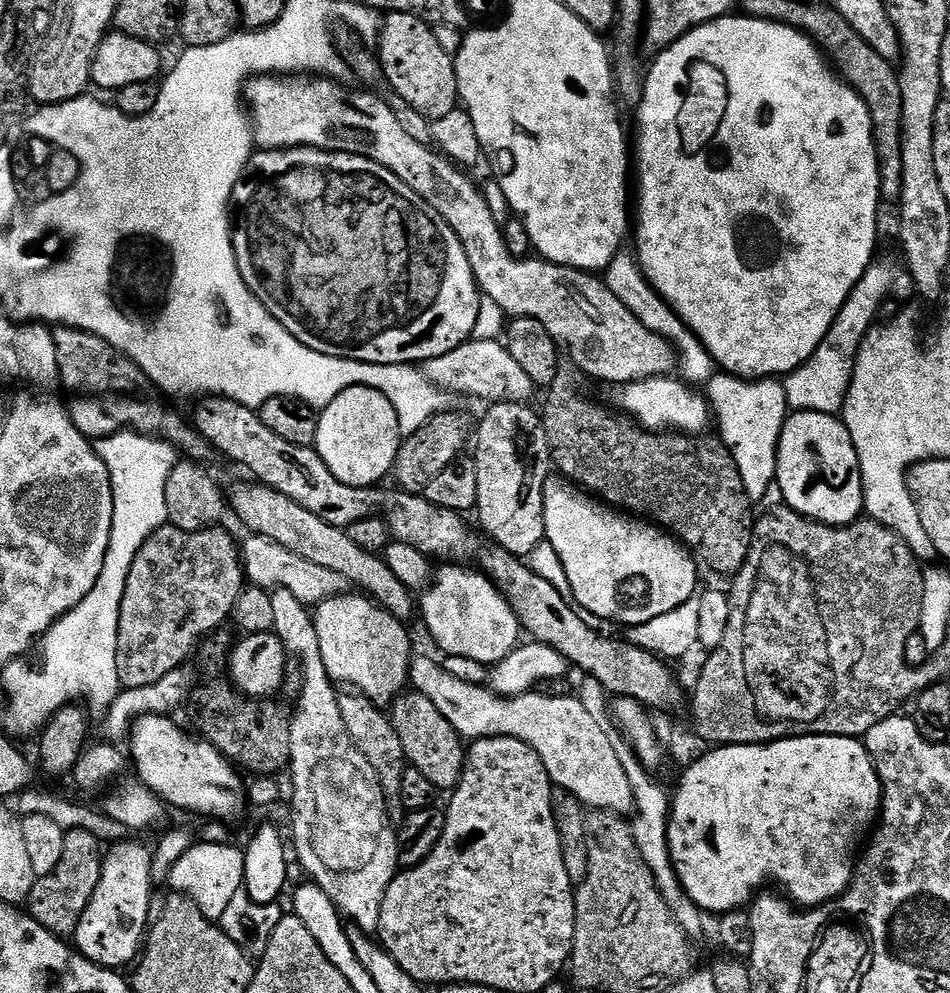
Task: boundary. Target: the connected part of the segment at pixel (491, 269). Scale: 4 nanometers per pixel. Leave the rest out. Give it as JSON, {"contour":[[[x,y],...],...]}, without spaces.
{"contour":[[[261,74],[251,77],[243,89],[242,96],[246,101],[252,125],[252,139],[255,147],[260,150],[278,150],[279,148],[318,148],[325,152],[349,152],[352,156],[364,156],[388,168],[414,194],[418,194],[458,234],[462,246],[466,250],[466,258],[470,258],[470,270],[474,270],[476,285],[481,293],[488,296],[508,315],[508,318],[525,316],[534,318],[534,322],[542,322],[546,330],[554,338],[557,348],[565,357],[568,356],[588,376],[596,380],[605,380],[608,384],[623,386],[634,380],[649,380],[655,376],[672,376],[678,368],[676,350],[666,338],[654,334],[654,330],[646,330],[642,322],[614,294],[599,275],[584,272],[580,268],[567,268],[561,264],[551,264],[543,258],[520,259],[507,249],[504,241],[504,230],[494,222],[494,217],[487,204],[487,198],[479,187],[472,185],[467,171],[453,164],[447,156],[435,147],[414,142],[398,118],[394,118],[394,110],[390,110],[387,99],[380,100],[375,91],[351,92],[343,88],[343,83],[331,78],[277,78],[272,74]]]}

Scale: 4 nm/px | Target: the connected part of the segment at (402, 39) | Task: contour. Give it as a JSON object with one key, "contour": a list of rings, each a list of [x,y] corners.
{"contour":[[[390,12],[383,17],[378,37],[378,59],[387,87],[406,98],[430,122],[442,118],[442,114],[450,114],[458,106],[460,94],[453,53],[448,53],[432,32],[435,32],[433,25],[427,20],[405,12]]]}

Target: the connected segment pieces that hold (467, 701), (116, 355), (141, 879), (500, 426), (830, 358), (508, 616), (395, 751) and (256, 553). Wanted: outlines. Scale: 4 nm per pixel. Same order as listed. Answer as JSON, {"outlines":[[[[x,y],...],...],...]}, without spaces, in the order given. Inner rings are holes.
{"outlines":[[[[413,655],[408,665],[408,679],[411,687],[420,692],[438,710],[442,710],[442,718],[454,726],[454,730],[465,741],[481,740],[487,736],[509,736],[518,738],[518,742],[526,742],[542,758],[542,766],[546,766],[548,777],[556,788],[565,788],[570,794],[580,799],[580,803],[592,810],[602,812],[619,812],[628,814],[633,811],[632,787],[630,778],[626,778],[626,770],[622,770],[622,762],[615,752],[613,737],[608,737],[605,725],[599,724],[590,716],[589,711],[575,695],[543,696],[540,690],[525,692],[522,696],[497,696],[491,688],[470,682],[462,682],[462,678],[454,678],[446,674],[443,663],[439,659],[431,660],[428,656]]],[[[56,326],[51,329],[51,334],[56,347],[58,370],[60,371],[60,382],[63,391],[65,393],[72,392],[72,397],[67,397],[66,400],[68,417],[72,419],[74,426],[78,426],[78,430],[84,436],[103,438],[125,430],[131,430],[142,436],[156,436],[159,434],[173,448],[179,450],[193,462],[208,462],[208,459],[214,456],[214,449],[206,442],[206,438],[202,438],[187,419],[179,420],[178,417],[171,416],[164,409],[163,402],[165,403],[165,401],[161,399],[157,389],[153,387],[144,371],[133,360],[129,360],[114,346],[110,346],[105,340],[90,334],[86,330]]],[[[128,838],[113,843],[107,849],[102,863],[104,869],[94,890],[94,898],[90,898],[90,906],[86,906],[78,922],[74,947],[80,955],[99,964],[101,968],[120,970],[123,964],[131,965],[137,959],[146,940],[146,929],[150,924],[148,911],[152,908],[154,886],[151,853],[148,848],[146,850]]],[[[496,402],[480,420],[480,429],[474,432],[474,459],[478,470],[478,502],[475,515],[480,515],[480,524],[495,547],[510,554],[527,558],[534,546],[544,538],[544,483],[553,471],[552,451],[546,438],[541,413],[524,402]]],[[[874,262],[862,274],[854,290],[846,298],[842,310],[834,318],[826,338],[822,338],[814,354],[801,368],[788,373],[783,381],[789,409],[798,412],[821,412],[835,416],[843,413],[844,399],[852,381],[852,371],[856,365],[856,355],[864,336],[877,323],[876,315],[884,304],[884,299],[892,292],[892,272],[886,265]]],[[[448,566],[435,573],[434,579],[429,583],[424,596],[419,597],[418,612],[424,615],[424,624],[432,635],[432,640],[441,648],[444,656],[457,656],[458,658],[474,658],[474,662],[494,666],[502,662],[515,650],[522,640],[522,629],[514,610],[506,602],[506,598],[496,589],[495,584],[479,570],[464,568],[468,566]]],[[[341,695],[339,697],[342,722],[346,722],[346,730],[354,742],[354,746],[358,746],[362,758],[366,758],[366,762],[370,762],[370,766],[374,766],[374,774],[378,774],[378,782],[384,791],[384,801],[386,802],[389,821],[399,821],[406,812],[404,803],[400,797],[402,774],[406,767],[402,742],[394,730],[391,719],[389,719],[385,713],[383,716],[383,714],[380,713],[383,711],[381,711],[377,705],[371,704],[371,702],[362,695],[347,695],[348,696]]],[[[245,535],[243,544],[239,545],[240,562],[244,566],[245,577],[253,585],[267,590],[285,588],[298,598],[298,602],[309,606],[321,604],[330,596],[339,596],[349,591],[350,585],[342,574],[334,570],[322,570],[314,562],[306,562],[306,558],[298,558],[298,554],[290,554],[286,546],[278,546],[278,542],[270,542],[265,536]]]]}

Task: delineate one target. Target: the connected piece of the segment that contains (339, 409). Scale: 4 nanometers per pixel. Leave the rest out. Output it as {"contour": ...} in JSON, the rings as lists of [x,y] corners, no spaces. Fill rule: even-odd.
{"contour":[[[373,388],[342,390],[319,413],[315,450],[326,462],[330,474],[350,486],[371,488],[381,483],[384,475],[393,471],[396,455],[402,443],[400,418],[394,406]]]}

